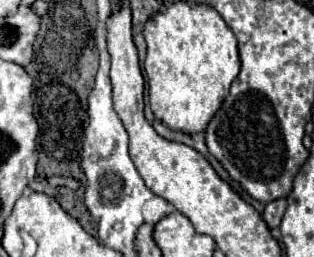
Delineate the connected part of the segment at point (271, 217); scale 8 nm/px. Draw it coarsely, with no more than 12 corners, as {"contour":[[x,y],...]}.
{"contour":[[286,201],[266,205],[262,217],[270,229],[278,229]]}

